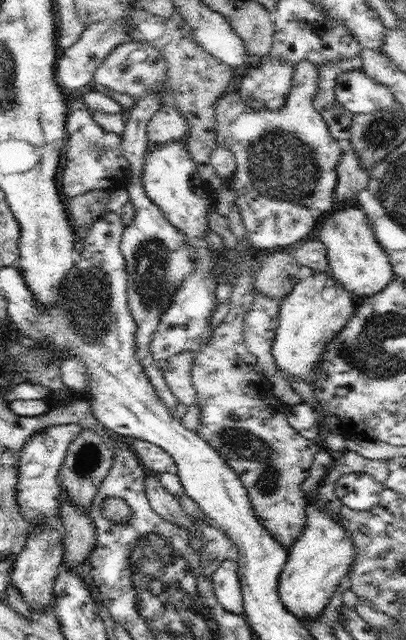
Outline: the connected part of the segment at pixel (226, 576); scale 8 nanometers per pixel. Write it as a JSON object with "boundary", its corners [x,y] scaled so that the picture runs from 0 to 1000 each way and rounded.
{"boundary":[[[557,875],[544,880],[520,902],[520,911],[534,939],[549,952],[569,958],[599,961],[599,930],[584,895],[584,875]]]}

